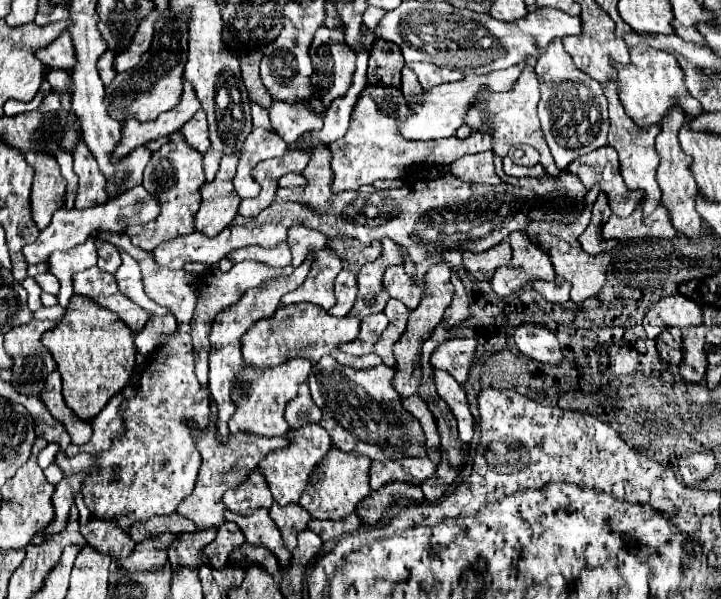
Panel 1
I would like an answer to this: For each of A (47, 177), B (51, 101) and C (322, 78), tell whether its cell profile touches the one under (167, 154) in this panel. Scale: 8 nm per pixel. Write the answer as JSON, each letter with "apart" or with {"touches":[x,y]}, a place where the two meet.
{"A":"apart","B":"apart","C":"apart"}

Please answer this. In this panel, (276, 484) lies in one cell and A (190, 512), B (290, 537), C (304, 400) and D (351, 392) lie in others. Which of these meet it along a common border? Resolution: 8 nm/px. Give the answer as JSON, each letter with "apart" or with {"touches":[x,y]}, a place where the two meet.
{"A":{"touches":[276,449]},"B":{"touches":[285,504]},"C":{"touches":[304,425]},"D":{"touches":[328,433]}}

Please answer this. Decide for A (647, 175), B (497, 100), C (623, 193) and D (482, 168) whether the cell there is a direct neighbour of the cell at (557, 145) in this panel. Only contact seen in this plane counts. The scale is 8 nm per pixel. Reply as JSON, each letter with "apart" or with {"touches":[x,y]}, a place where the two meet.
{"A":{"touches":[608,113]},"B":{"touches":[539,118]},"C":{"touches":[586,154]},"D":"apart"}

